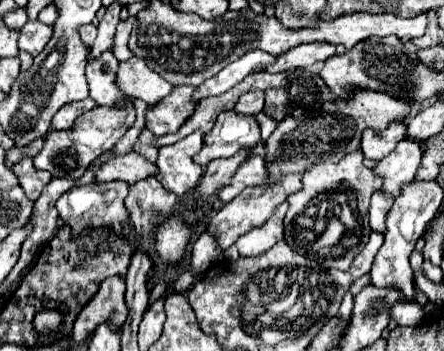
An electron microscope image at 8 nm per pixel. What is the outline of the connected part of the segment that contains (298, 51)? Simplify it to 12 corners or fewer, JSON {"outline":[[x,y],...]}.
{"outline":[[331,43],[299,45],[267,71],[311,67],[337,53]]}

